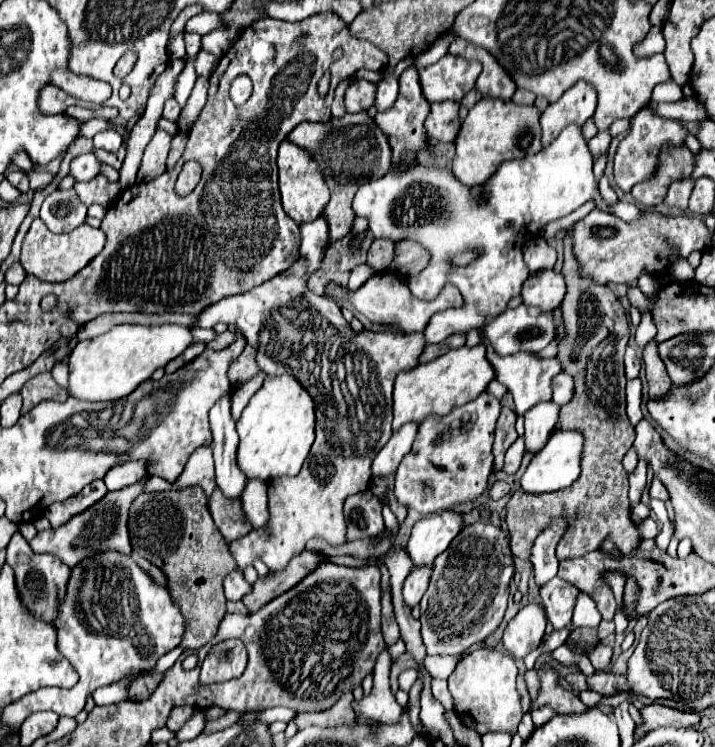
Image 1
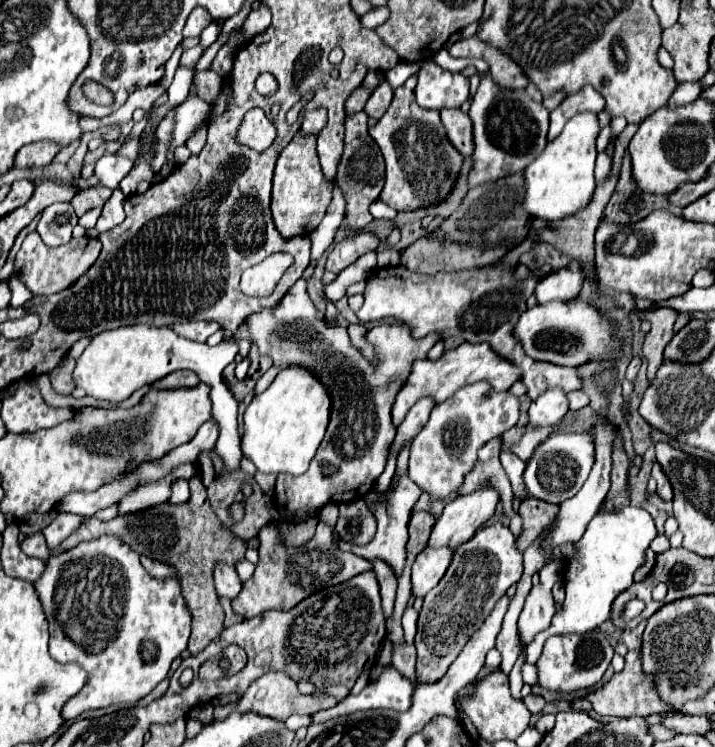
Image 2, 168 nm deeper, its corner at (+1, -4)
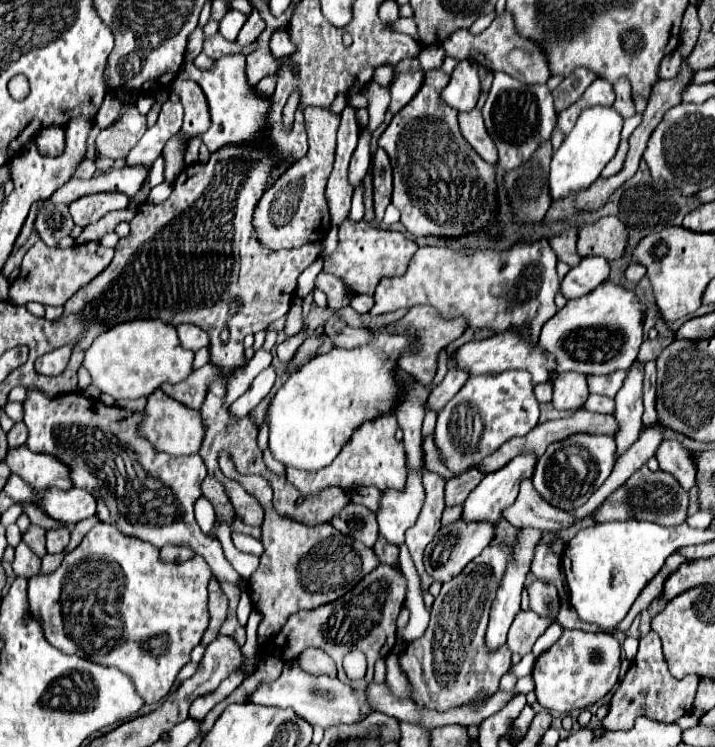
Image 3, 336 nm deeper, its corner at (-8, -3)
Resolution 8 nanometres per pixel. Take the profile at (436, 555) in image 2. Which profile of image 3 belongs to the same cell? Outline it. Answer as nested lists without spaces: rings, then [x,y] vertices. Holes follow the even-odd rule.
[[[457,519],[455,523],[451,525],[445,525],[437,531],[437,535],[433,537],[433,541],[425,547],[425,557],[423,557],[423,563],[425,563],[425,569],[429,571],[429,575],[435,579],[435,581],[449,581],[453,579],[455,575],[459,575],[465,565],[477,557],[495,537],[495,523],[489,523],[489,521],[479,521],[479,523],[465,523],[465,519]]]

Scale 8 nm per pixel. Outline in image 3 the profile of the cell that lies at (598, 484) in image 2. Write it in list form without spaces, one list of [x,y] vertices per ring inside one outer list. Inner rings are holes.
[[[635,361],[633,367],[629,367],[623,387],[617,391],[615,397],[615,413],[613,417],[619,423],[619,431],[615,435],[617,441],[617,453],[623,455],[639,437],[643,429],[643,363]]]

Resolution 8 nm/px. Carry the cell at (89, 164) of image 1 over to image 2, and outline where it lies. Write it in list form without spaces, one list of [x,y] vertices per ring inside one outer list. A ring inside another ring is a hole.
[[[102,156],[98,162],[96,162],[96,168],[94,168],[94,176],[98,178],[98,184],[102,186],[108,186],[108,188],[118,188],[120,180],[130,172],[132,168],[132,162],[128,158],[122,158],[122,156]]]

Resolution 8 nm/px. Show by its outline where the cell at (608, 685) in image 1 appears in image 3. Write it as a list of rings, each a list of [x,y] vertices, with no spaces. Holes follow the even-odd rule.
[[[649,631],[645,637],[639,639],[639,653],[633,659],[625,679],[621,681],[619,689],[615,691],[611,699],[609,713],[603,719],[603,729],[627,731],[633,727],[637,717],[649,717],[661,723],[675,723],[679,717],[691,715],[697,685],[699,685],[697,675],[687,675],[685,679],[679,681],[669,673],[667,663],[663,659],[663,651],[661,651],[661,641],[653,631]]]

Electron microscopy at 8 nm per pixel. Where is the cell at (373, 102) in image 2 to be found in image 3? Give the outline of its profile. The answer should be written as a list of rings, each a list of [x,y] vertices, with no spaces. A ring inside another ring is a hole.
[[[403,71],[403,73],[399,73],[389,87],[389,91],[391,91],[389,111],[391,113],[401,111],[417,95],[423,81],[425,81],[425,71]]]

